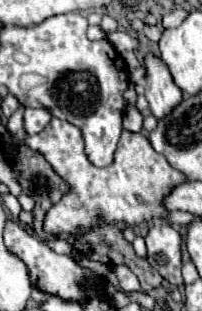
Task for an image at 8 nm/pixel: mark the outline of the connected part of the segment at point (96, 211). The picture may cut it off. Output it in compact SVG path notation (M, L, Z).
M51 119L51 123L37 135L27 137L25 145L43 153L51 167L69 183L71 193L51 207L45 219L45 231L49 233L83 233L93 229L99 219L107 223L125 223L129 227L143 221L163 217L167 211L161 199L171 191L171 187L185 181L185 175L169 167L167 159L157 153L143 133L123 131L121 145L117 149L117 159L113 167L93 167L85 155L85 143L81 131L69 121Z

